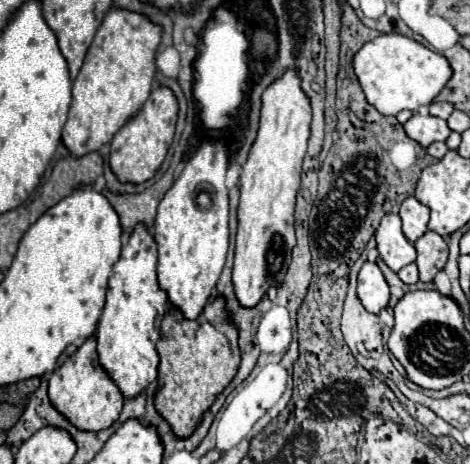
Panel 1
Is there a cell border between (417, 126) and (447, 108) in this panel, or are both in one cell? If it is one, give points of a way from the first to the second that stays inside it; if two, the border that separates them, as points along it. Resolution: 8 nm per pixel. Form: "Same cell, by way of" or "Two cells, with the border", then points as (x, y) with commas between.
Two cells, with the border (427, 112), (430, 115), (441, 117), (442, 119), (447, 120)

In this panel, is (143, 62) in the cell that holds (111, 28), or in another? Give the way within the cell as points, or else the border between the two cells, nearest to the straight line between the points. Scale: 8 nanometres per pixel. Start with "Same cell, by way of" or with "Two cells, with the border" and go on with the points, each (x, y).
Same cell, by way of (123, 48)

